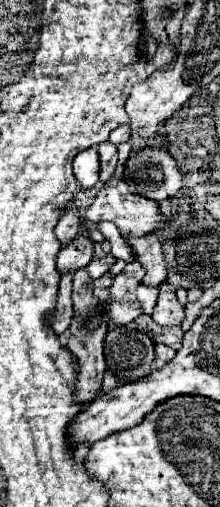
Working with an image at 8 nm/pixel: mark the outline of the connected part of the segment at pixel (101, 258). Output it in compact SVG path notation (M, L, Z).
M96 244L94 258L92 258L92 262L86 266L86 270L88 270L90 276L96 280L96 278L102 278L102 276L112 268L114 262L116 262L116 258L114 258L112 254L106 254L106 252L102 250L102 246Z

